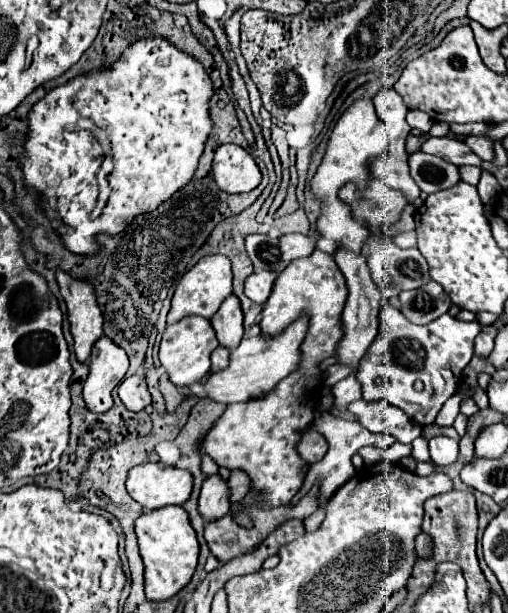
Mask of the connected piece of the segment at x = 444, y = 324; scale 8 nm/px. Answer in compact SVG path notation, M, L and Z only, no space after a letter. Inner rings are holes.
M382 303L380 331L358 367L358 381L362 383L364 401L386 401L392 407L402 409L412 421L432 425L442 405L458 391L462 383L462 371L474 355L474 337L480 323L464 323L452 315L442 315L428 325L410 323L398 309ZM386 377L388 385L376 385L376 379ZM416 381L424 383L424 391L416 391Z

